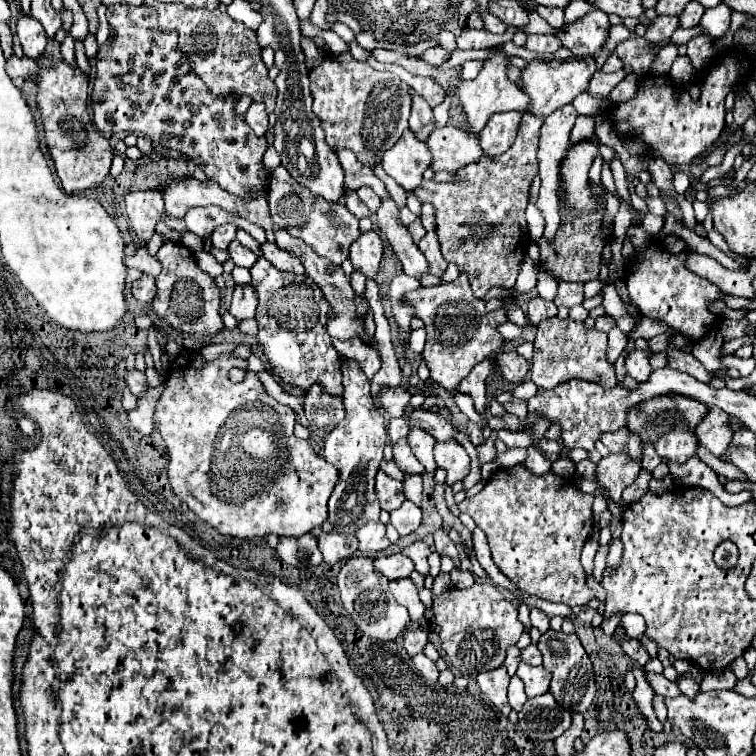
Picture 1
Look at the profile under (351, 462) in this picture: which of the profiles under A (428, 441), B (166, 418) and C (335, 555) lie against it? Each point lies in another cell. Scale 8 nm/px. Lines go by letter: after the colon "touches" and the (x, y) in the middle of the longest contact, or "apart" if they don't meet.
A: apart
B: touches (335, 483)
C: touches (344, 531)

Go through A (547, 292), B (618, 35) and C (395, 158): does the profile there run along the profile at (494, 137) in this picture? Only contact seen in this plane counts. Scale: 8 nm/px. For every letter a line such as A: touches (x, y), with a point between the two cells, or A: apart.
A: apart
B: apart
C: apart

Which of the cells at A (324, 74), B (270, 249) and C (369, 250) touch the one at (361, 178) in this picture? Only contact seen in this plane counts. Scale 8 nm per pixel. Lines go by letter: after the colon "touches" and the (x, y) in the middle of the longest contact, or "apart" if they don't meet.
A: touches (355, 156)
B: apart
C: apart

